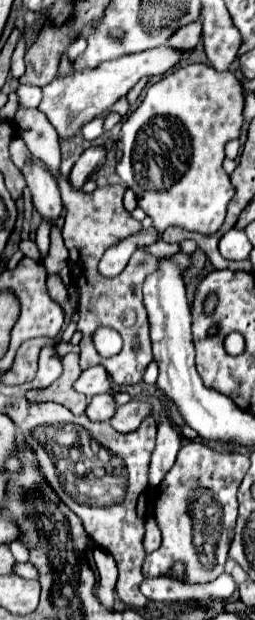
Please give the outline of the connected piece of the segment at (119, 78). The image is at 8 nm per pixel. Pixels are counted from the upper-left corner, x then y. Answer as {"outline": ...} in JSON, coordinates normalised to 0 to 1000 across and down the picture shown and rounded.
{"outline":[[[639,73],[639,76],[584,79],[584,82],[522,85],[506,92],[475,92],[459,98],[420,98],[412,105],[380,111],[286,115],[263,124],[224,124],[192,137],[169,140],[169,160],[161,160],[153,176],[192,189],[192,198],[224,208],[231,221],[271,224],[302,218],[341,195],[357,195],[365,189],[427,176],[467,156],[498,153],[553,124],[639,121],[663,111],[678,111],[725,89],[733,89],[725,82]]]}

